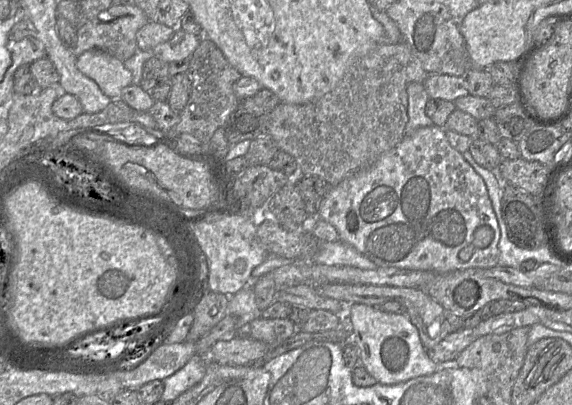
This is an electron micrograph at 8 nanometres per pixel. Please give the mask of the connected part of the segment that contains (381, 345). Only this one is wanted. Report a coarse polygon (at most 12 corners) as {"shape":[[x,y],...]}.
{"shape":[[350,305],[360,363],[391,385],[439,369],[406,314]]}

